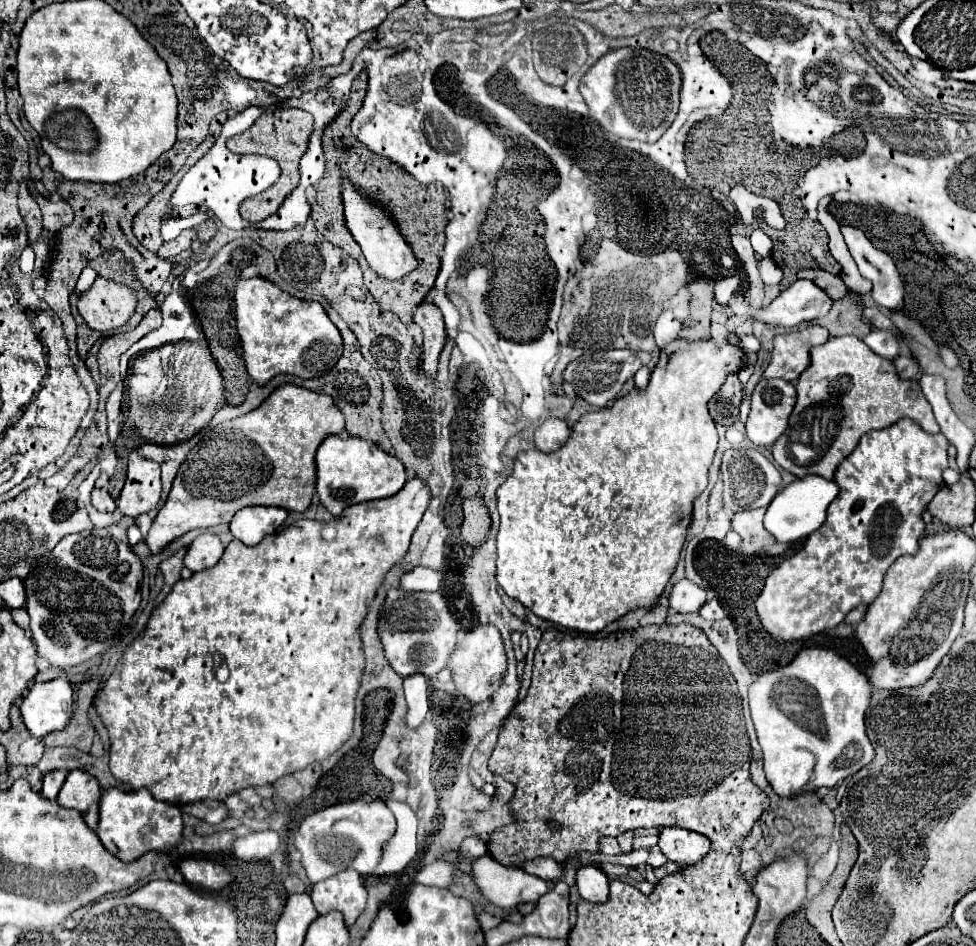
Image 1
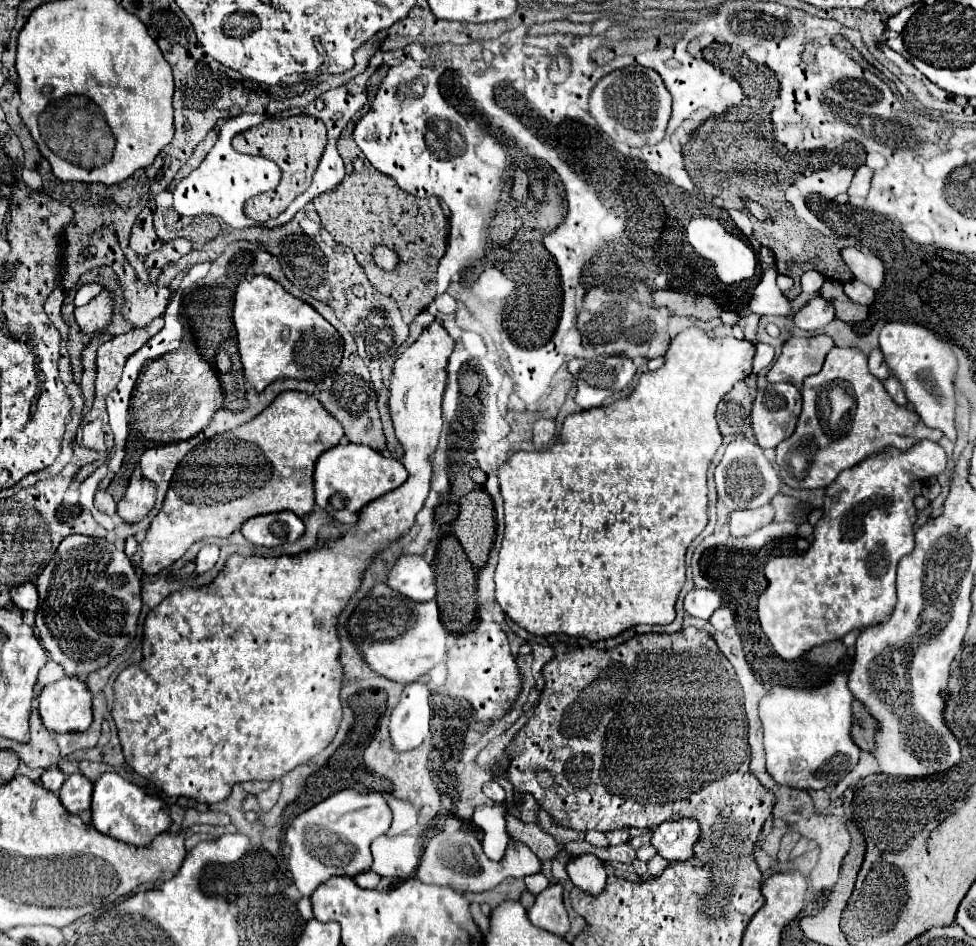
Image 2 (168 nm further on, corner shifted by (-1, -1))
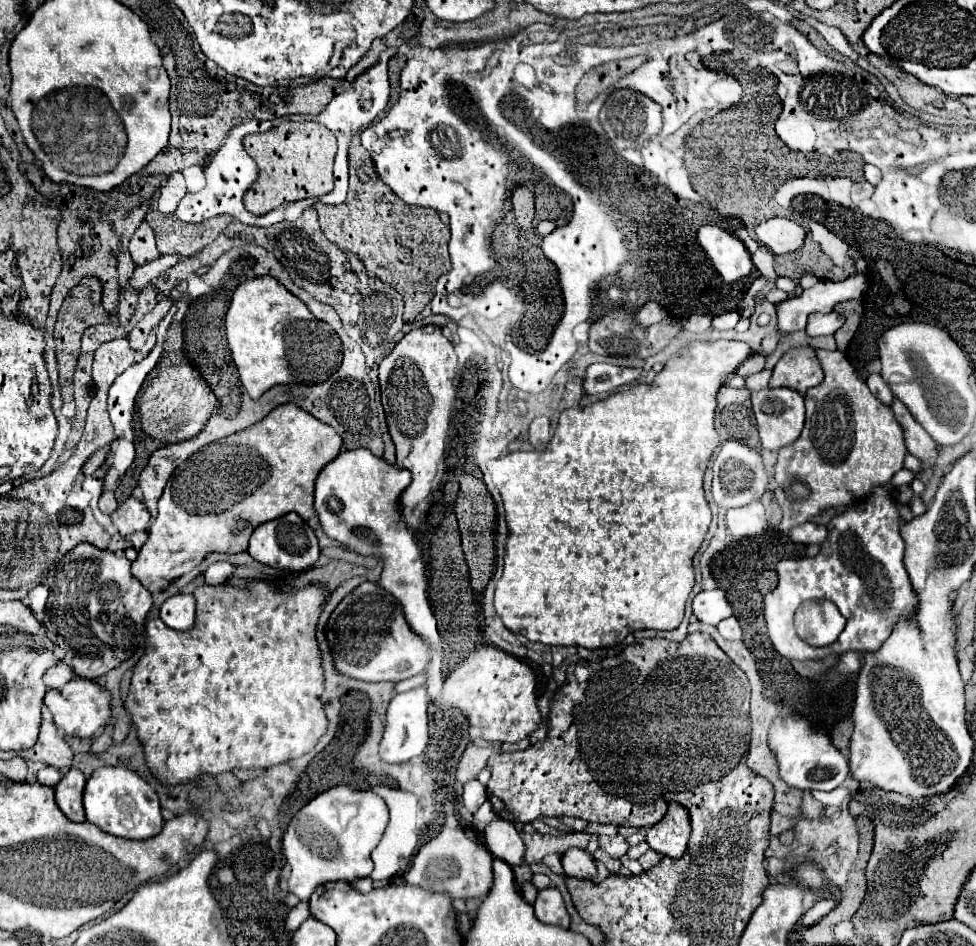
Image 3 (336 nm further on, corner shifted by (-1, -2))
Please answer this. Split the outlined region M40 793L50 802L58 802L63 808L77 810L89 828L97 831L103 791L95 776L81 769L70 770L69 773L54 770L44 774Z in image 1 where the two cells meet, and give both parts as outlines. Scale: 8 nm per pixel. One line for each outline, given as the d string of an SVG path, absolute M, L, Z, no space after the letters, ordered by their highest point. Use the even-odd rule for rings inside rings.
M74 769L67 773L56 802L63 808L77 810L89 828L97 831L102 793L101 784L95 776L87 771Z
M54 770L44 774L42 778L42 789L40 790L42 796L50 802L57 801L61 787L65 783L67 773L65 770Z

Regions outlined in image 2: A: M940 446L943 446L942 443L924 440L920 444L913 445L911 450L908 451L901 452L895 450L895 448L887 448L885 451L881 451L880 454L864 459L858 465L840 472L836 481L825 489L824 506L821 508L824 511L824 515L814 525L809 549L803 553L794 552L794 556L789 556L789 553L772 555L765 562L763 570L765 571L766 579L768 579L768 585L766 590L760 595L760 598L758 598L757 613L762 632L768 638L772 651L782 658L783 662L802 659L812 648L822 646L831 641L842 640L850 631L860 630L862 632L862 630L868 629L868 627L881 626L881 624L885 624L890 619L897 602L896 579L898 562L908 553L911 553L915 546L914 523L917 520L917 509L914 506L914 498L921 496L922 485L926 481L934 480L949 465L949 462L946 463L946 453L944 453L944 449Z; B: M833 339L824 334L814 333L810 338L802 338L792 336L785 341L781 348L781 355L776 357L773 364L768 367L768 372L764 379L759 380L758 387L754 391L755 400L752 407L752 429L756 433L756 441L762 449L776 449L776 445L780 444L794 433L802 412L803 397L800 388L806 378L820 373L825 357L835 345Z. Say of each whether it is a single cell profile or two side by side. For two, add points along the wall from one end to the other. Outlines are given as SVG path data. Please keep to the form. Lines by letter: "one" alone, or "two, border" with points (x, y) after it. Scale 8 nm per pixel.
A: one
B: two, border (764, 379), (766, 378), (770, 382), (789, 382), (799, 389)

